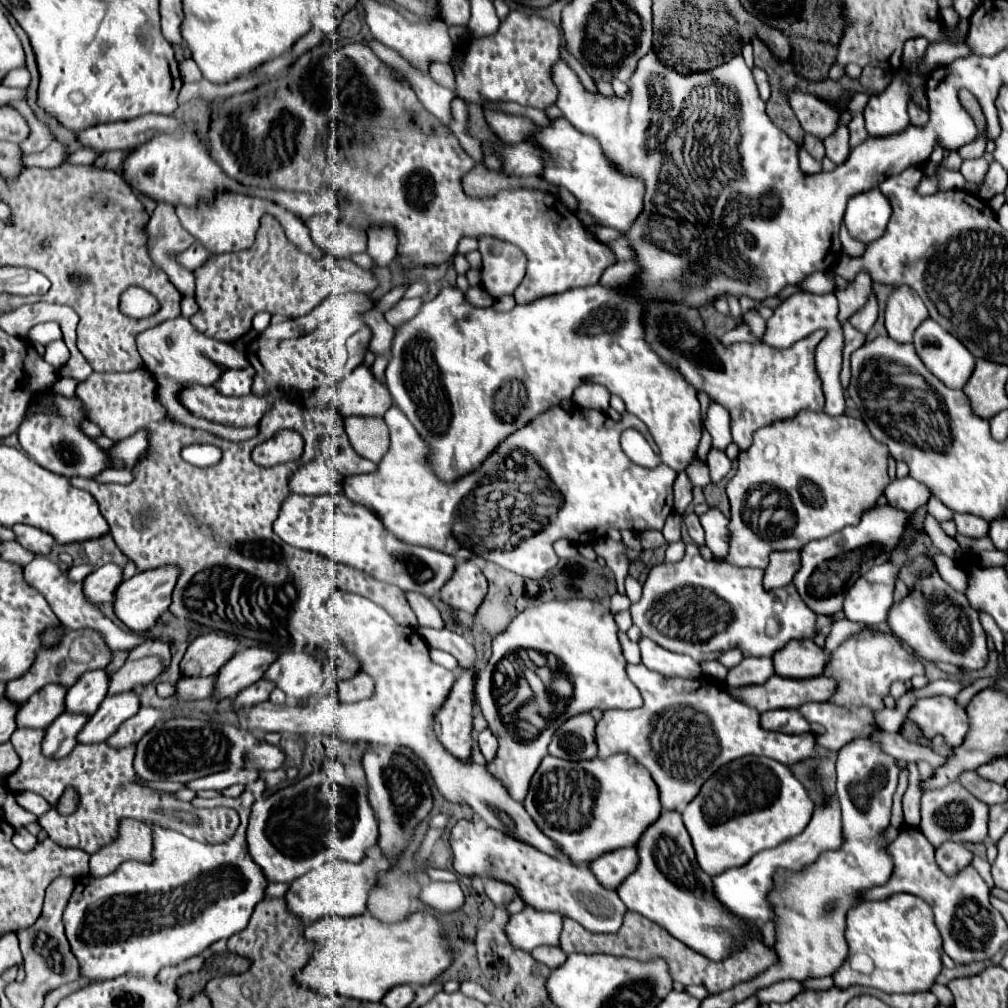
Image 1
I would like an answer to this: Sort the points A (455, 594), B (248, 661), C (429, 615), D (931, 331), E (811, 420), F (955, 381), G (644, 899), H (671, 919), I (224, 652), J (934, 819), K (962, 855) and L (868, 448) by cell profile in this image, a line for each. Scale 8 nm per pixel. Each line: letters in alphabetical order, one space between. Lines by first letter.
A
B
C
D F
E L
G H
I
J
K

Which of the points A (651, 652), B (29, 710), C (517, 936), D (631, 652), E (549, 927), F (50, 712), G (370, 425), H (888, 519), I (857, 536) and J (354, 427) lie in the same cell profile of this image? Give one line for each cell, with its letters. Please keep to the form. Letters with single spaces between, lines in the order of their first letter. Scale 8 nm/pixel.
A
B F
C E
D
G J
H I

